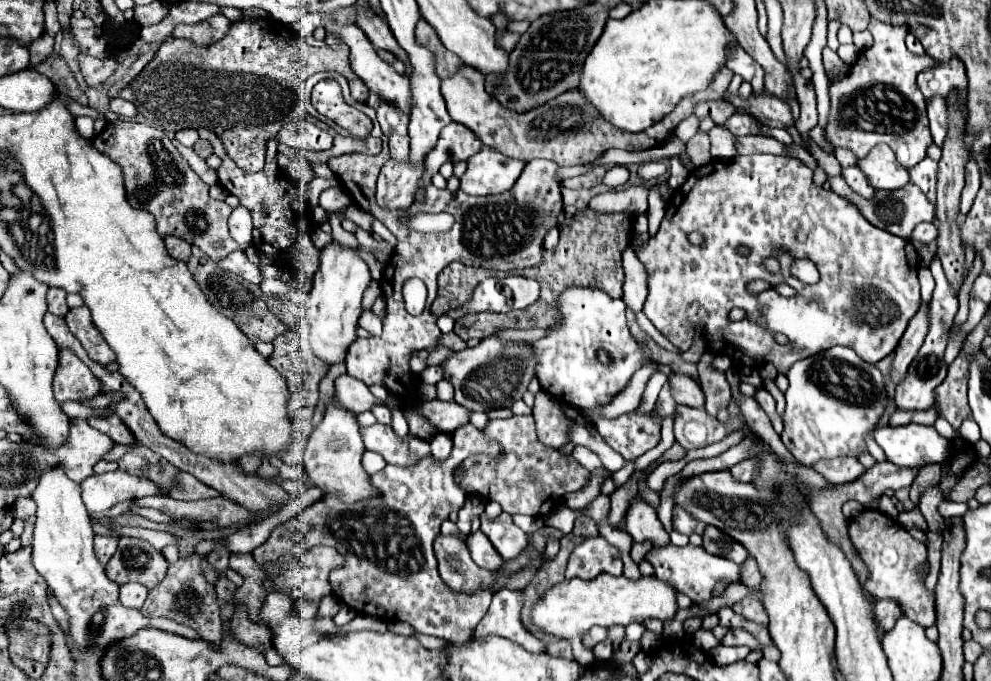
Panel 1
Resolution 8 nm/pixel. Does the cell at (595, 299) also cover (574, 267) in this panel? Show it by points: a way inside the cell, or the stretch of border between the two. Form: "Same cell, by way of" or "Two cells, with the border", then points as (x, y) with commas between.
Two cells, with the border (548, 329), (559, 320), (557, 310), (554, 310), (554, 304), (556, 304), (557, 297), (567, 287), (573, 285), (598, 287), (616, 300), (622, 300)

